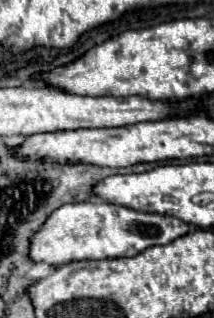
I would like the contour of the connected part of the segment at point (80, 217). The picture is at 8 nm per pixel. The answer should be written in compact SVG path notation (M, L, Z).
M92 199L79 204L65 204L55 210L41 230L31 238L31 258L35 262L69 264L73 260L103 260L103 258L133 258L143 250L169 244L189 232L189 224L165 214L137 212L119 204Z

